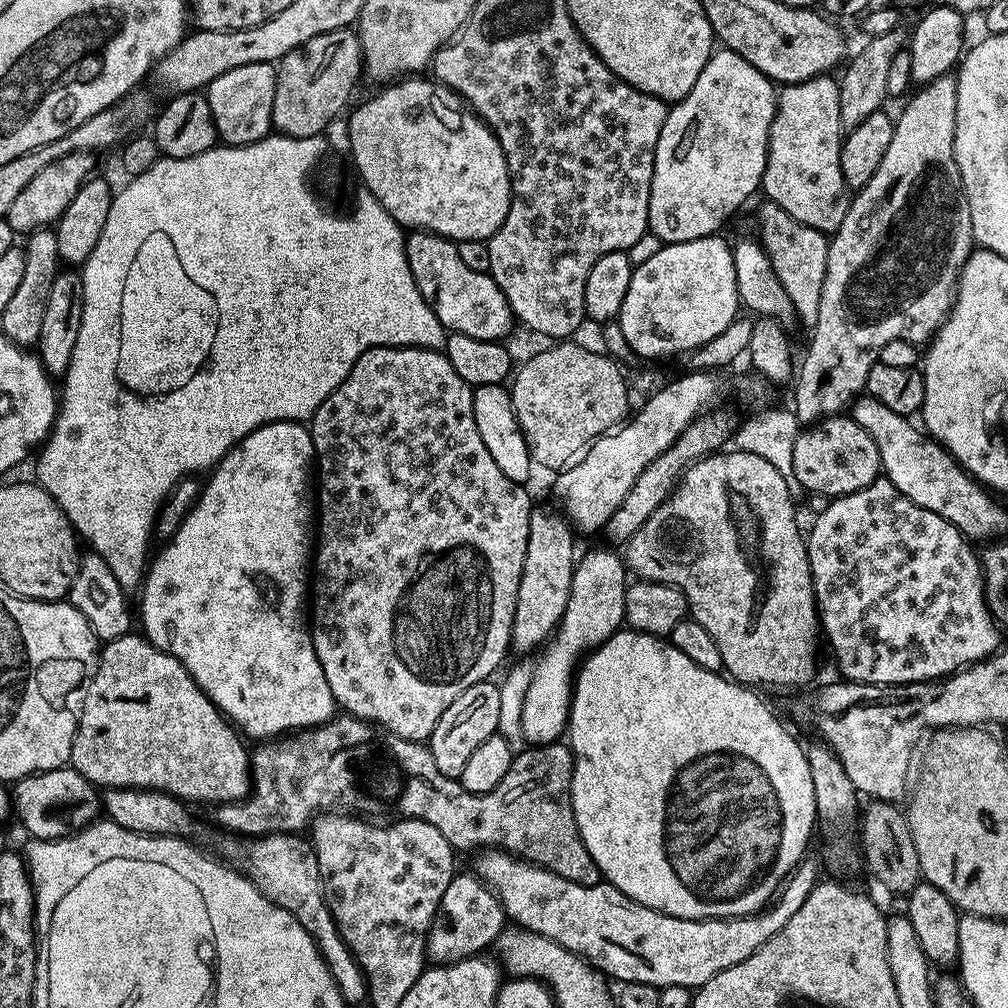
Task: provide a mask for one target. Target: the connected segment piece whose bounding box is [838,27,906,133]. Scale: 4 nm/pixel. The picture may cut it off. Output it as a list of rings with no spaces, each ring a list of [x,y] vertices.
[[[903,27],[890,30],[890,34],[878,34],[865,39],[860,53],[843,65],[838,76],[840,93],[838,94],[838,114],[840,126],[845,133],[854,130],[870,114],[881,111],[885,107],[884,100],[889,99],[888,83],[890,82],[890,66],[894,66],[894,58],[901,52],[906,44],[906,32]]]

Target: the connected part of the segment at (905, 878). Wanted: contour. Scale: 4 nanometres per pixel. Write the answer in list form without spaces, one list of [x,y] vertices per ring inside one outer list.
[[[872,800],[871,802],[868,802],[868,805],[866,805],[865,808],[863,805],[862,815],[859,817],[859,820],[858,820],[858,826],[860,822],[860,844],[861,844],[861,845],[859,844],[859,847],[862,849],[863,863],[864,863],[864,860],[866,863],[868,863],[868,868],[870,871],[872,871],[873,878],[876,879],[877,882],[880,883],[881,886],[884,887],[886,891],[901,892],[901,894],[907,894],[915,890],[917,884],[921,883],[922,877],[920,874],[920,867],[918,866],[918,850],[914,850],[914,838],[910,834],[910,826],[908,825],[908,817],[907,815],[905,815],[903,811],[901,811],[901,809],[899,812],[899,810],[896,808],[899,808],[899,807],[897,807],[895,803],[889,802],[887,800]]]

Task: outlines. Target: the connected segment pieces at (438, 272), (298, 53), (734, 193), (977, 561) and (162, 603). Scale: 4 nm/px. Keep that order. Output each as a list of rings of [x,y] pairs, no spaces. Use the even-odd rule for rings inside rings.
[[[409,231],[404,249],[422,298],[426,298],[430,310],[434,310],[445,330],[449,333],[470,334],[470,338],[483,340],[505,339],[504,335],[514,325],[514,317],[510,302],[506,302],[506,294],[502,294],[498,282],[494,282],[489,273],[469,270],[462,262],[456,244],[434,232]]]
[[[352,28],[318,34],[318,38],[310,38],[310,42],[302,42],[302,46],[290,50],[290,54],[275,65],[275,69],[273,129],[279,135],[294,138],[319,136],[344,107],[349,107],[348,99],[356,83],[362,80],[364,55],[359,35]]]
[[[727,50],[713,51],[706,66],[702,66],[702,74],[698,74],[698,82],[694,82],[694,90],[669,107],[662,134],[658,134],[648,231],[658,237],[661,245],[717,235],[724,220],[730,219],[755,192],[761,191],[777,99],[777,85],[750,66],[746,58]]]
[[[878,478],[870,482],[862,490],[854,490],[854,494],[837,496],[829,499],[828,504],[816,516],[812,529],[807,529],[808,561],[812,571],[812,589],[816,595],[818,620],[822,632],[828,635],[828,644],[832,647],[832,656],[840,667],[845,681],[858,684],[923,684],[936,682],[945,676],[961,671],[979,660],[987,660],[1001,647],[1001,629],[992,618],[988,609],[988,601],[984,594],[984,569],[981,559],[972,553],[973,545],[946,518],[938,518],[931,510],[922,510],[922,506],[914,506],[906,494],[899,492],[886,478]]]
[[[279,420],[273,424],[267,424],[262,426],[258,430],[251,432],[245,440],[235,444],[233,448],[227,452],[224,457],[221,458],[219,464],[215,468],[211,469],[210,475],[207,477],[206,483],[201,487],[200,496],[196,500],[196,505],[191,508],[186,514],[186,518],[178,526],[178,530],[173,536],[167,537],[164,549],[160,553],[155,553],[154,559],[147,565],[146,575],[144,583],[142,585],[142,591],[140,596],[140,620],[144,623],[144,629],[142,629],[143,635],[146,639],[152,643],[156,648],[161,648],[164,652],[169,652],[174,658],[178,658],[178,662],[182,662],[182,666],[186,666],[188,673],[194,678],[194,682],[198,685],[204,693],[206,693],[211,700],[216,704],[216,707],[224,713],[225,717],[245,737],[253,736],[253,741],[267,742],[273,738],[283,737],[285,734],[291,734],[297,730],[303,730],[306,728],[316,728],[320,724],[325,724],[330,719],[333,719],[337,715],[338,705],[334,694],[330,690],[330,682],[326,682],[326,674],[322,674],[322,662],[318,662],[318,654],[314,650],[314,642],[312,641],[312,633],[310,631],[309,621],[306,619],[306,597],[310,592],[310,561],[314,556],[314,496],[308,493],[308,475],[314,472],[314,453],[312,451],[312,433],[303,423],[294,420]]]

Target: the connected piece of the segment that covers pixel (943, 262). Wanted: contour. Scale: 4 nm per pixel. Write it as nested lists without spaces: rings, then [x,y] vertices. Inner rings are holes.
[[[947,74],[934,78],[929,84],[917,87],[907,97],[907,100],[908,105],[901,110],[900,117],[898,115],[895,117],[894,138],[890,138],[890,146],[887,148],[885,156],[882,157],[882,163],[878,165],[878,171],[874,174],[874,178],[870,178],[870,182],[866,182],[866,186],[859,188],[851,197],[846,210],[846,218],[842,218],[842,226],[838,226],[838,230],[831,233],[828,242],[826,278],[822,282],[822,302],[818,304],[818,318],[814,325],[816,333],[813,334],[812,341],[808,344],[808,353],[805,354],[804,361],[801,364],[799,361],[798,371],[794,376],[794,385],[796,384],[794,411],[799,423],[804,426],[818,424],[830,416],[841,415],[867,389],[870,370],[879,361],[880,351],[882,346],[886,346],[886,342],[905,340],[917,346],[927,345],[939,328],[944,325],[944,319],[948,317],[948,312],[952,309],[952,301],[956,299],[956,284],[960,281],[960,271],[966,258],[974,250],[972,227],[970,226],[970,206],[966,202],[966,194],[954,154],[954,126],[958,110],[956,77]]]

